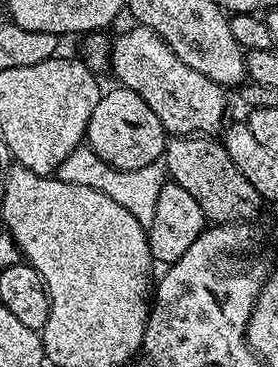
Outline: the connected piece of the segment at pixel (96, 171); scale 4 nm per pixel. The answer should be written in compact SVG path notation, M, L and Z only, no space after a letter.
M87 145L75 147L58 165L54 172L55 178L66 181L70 185L86 185L90 189L98 189L98 193L106 193L110 201L118 201L126 213L130 213L138 221L138 225L147 228L154 221L154 209L158 205L158 193L162 193L162 185L166 182L166 168L163 162L157 161L150 165L142 165L142 169L123 171L117 167L109 167Z

